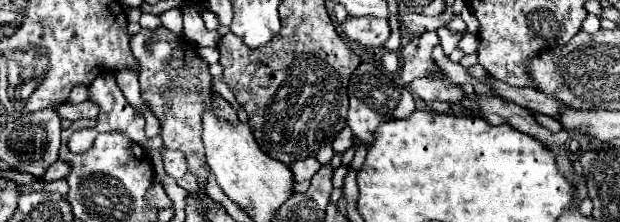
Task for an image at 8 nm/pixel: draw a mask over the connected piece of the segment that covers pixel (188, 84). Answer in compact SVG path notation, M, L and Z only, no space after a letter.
M166 27L140 29L132 39L130 47L138 59L140 71L140 93L150 113L160 121L160 137L166 149L178 149L186 155L188 171L196 175L200 189L206 191L208 163L202 153L202 115L206 109L218 113L220 119L236 123L238 115L232 105L214 91L212 77L208 73L208 61L198 53L198 47L186 43L184 37L172 33Z

